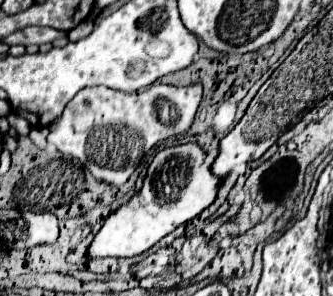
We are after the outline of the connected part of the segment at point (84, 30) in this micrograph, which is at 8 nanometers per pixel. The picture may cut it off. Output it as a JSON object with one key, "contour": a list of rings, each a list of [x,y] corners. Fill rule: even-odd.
{"contour":[[[87,20],[85,22],[82,22],[73,30],[68,32],[68,39],[70,41],[77,41],[82,38],[85,38],[93,31],[93,28],[94,28],[93,21]]]}

